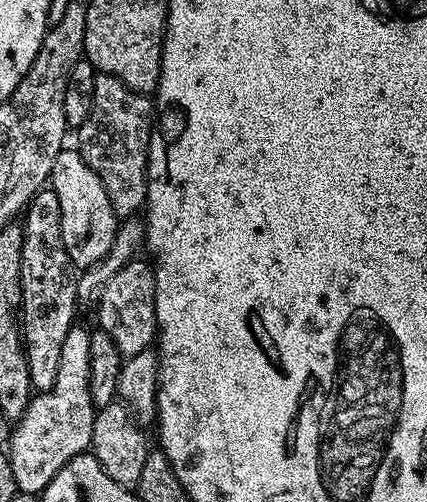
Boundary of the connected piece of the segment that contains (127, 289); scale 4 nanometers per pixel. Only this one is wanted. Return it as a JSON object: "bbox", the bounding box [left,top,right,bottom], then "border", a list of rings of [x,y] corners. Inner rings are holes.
{"bbox":[94,258,158,357],"border":[[[144,258],[126,262],[126,266],[122,266],[122,270],[118,270],[118,274],[110,278],[110,282],[106,282],[106,290],[102,290],[102,298],[94,315],[100,319],[99,331],[114,338],[114,346],[118,346],[121,357],[142,354],[142,350],[153,347],[158,336],[154,310],[155,293],[156,272]]]}

